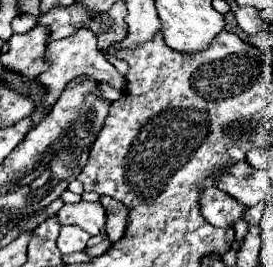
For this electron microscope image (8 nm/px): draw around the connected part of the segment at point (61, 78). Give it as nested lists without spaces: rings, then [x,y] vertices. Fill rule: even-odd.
[[[84,27],[84,29],[78,29],[72,37],[64,37],[60,41],[52,41],[48,45],[48,71],[44,71],[42,75],[38,75],[34,79],[34,83],[42,85],[46,89],[44,97],[42,97],[42,105],[44,105],[44,113],[48,113],[52,109],[52,105],[58,101],[58,97],[62,95],[62,91],[66,89],[66,85],[74,79],[98,79],[98,81],[108,81],[112,87],[116,87],[118,91],[124,91],[124,77],[114,69],[114,65],[110,65],[104,55],[98,51],[96,47],[96,35]]]

